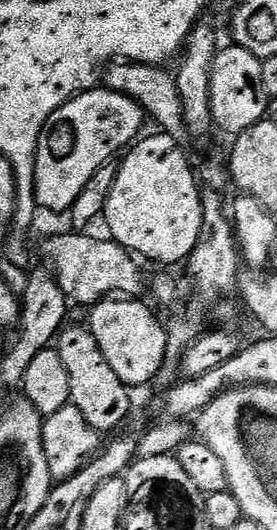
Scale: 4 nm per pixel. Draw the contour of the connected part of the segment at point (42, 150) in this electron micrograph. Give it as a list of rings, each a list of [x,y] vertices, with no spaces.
[[[105,88],[75,94],[71,102],[52,112],[42,129],[34,161],[34,194],[39,207],[54,214],[69,212],[96,171],[107,165],[113,154],[121,155],[143,133],[142,118],[144,111],[137,102]]]

